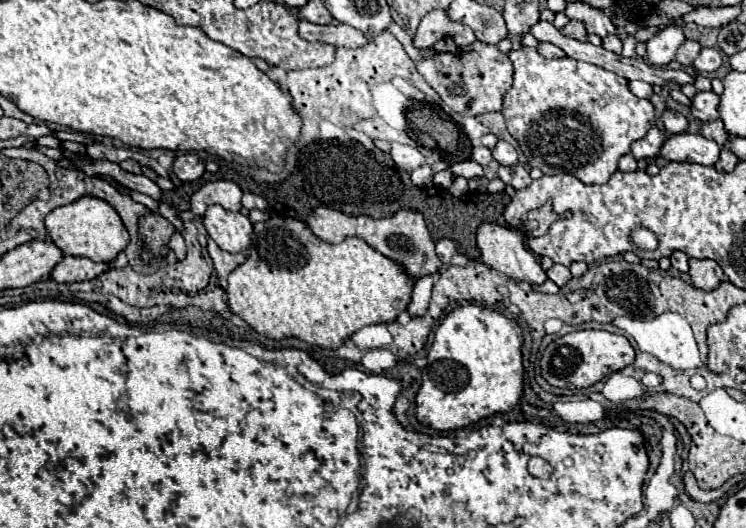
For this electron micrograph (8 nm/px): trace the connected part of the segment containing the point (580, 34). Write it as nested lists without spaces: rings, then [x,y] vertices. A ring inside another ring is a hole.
[[[570,21],[570,25],[566,25],[564,29],[562,29],[562,33],[564,35],[568,35],[568,37],[574,37],[574,39],[578,39],[578,41],[586,41],[586,29],[584,29],[584,25],[582,23],[578,23],[578,21]]]

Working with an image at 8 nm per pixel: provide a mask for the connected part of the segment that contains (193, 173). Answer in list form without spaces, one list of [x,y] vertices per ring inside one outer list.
[[[182,153],[174,159],[172,171],[182,181],[194,181],[204,173],[204,159],[200,159],[196,153]]]

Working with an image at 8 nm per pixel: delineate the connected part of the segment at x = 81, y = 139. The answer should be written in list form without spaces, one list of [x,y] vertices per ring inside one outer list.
[[[60,131],[60,133],[54,133],[54,135],[56,135],[56,137],[58,137],[61,141],[72,141],[82,144],[90,144],[95,142],[93,139],[83,136],[82,133],[74,131]]]

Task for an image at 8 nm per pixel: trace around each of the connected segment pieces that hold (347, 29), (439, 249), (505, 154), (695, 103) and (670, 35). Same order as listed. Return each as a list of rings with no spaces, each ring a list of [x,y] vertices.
[[[300,19],[300,37],[308,41],[324,41],[334,47],[348,47],[348,49],[358,49],[368,45],[374,37],[364,35],[360,29],[354,29],[350,25],[312,25],[310,21]]]
[[[440,239],[440,241],[436,243],[436,253],[438,253],[438,257],[442,259],[442,263],[448,263],[450,257],[456,253],[454,241],[452,241],[452,239]]]
[[[500,139],[500,141],[496,143],[496,147],[492,149],[492,155],[494,155],[494,159],[496,159],[500,165],[516,165],[516,163],[518,163],[518,153],[516,153],[516,149],[514,149],[508,141],[504,141],[504,139]]]
[[[712,89],[710,91],[698,91],[692,97],[690,111],[692,111],[692,115],[696,119],[700,119],[702,123],[706,123],[706,121],[718,119],[718,103],[720,103],[720,97]]]
[[[668,25],[664,29],[660,29],[658,33],[654,33],[648,41],[648,61],[652,65],[668,65],[670,61],[674,61],[678,47],[686,41],[682,27],[678,25]]]

